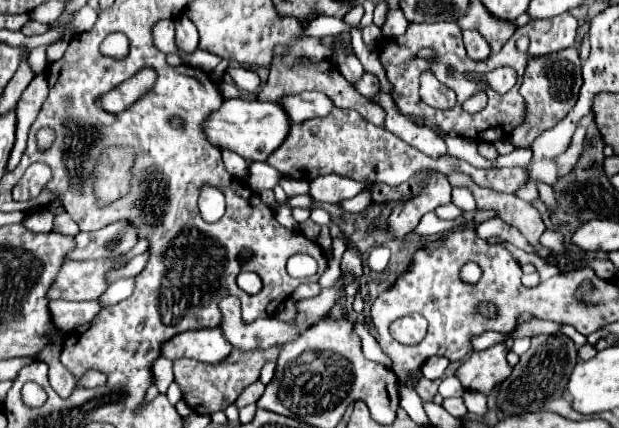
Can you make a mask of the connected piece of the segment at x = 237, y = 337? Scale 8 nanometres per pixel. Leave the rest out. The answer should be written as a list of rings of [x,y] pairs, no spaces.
[[[227,296],[221,304],[221,332],[225,338],[239,350],[269,348],[273,344],[285,344],[297,338],[301,330],[279,322],[277,318],[263,318],[251,324],[245,324],[241,318],[241,306],[235,296]]]

